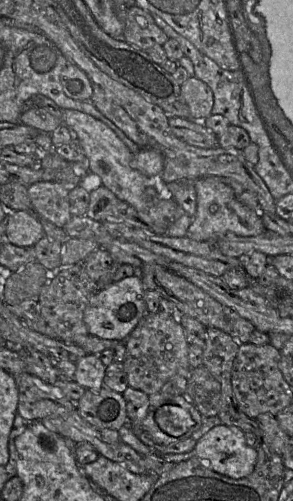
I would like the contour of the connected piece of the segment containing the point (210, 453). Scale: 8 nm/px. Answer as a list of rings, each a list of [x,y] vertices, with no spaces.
[[[236,426],[213,427],[192,451],[203,465],[233,479],[249,476],[257,461],[257,450],[247,444],[245,432]]]

